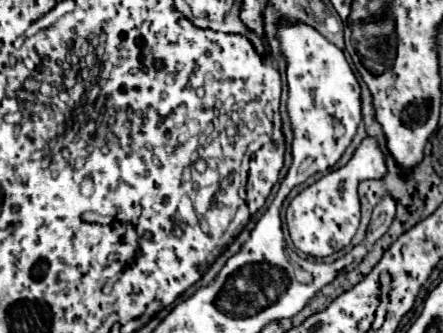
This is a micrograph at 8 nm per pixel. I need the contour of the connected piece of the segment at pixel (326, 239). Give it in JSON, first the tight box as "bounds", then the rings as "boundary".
{"bounds":[286,137,384,257],"boundary":[[[366,137],[346,167],[324,175],[320,181],[300,191],[286,209],[286,225],[294,247],[312,257],[326,257],[350,245],[350,239],[354,237],[360,223],[360,201],[356,195],[358,181],[380,179],[384,171],[384,155],[380,153],[376,141],[372,137]]]}

